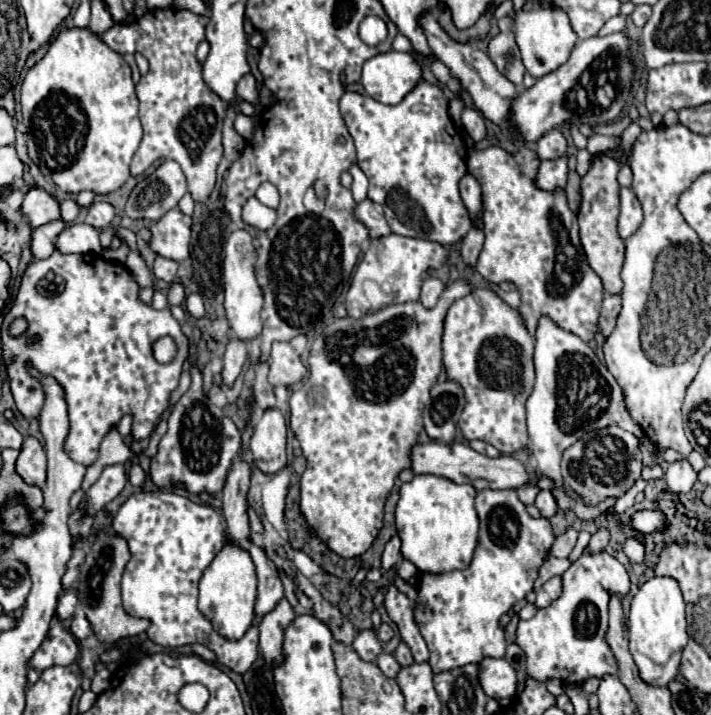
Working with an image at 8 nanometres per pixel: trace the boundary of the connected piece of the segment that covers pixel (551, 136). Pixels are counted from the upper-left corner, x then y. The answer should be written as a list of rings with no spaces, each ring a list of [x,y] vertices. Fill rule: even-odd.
[[[553,129],[537,141],[537,153],[541,159],[557,159],[567,153],[567,139],[559,129]]]

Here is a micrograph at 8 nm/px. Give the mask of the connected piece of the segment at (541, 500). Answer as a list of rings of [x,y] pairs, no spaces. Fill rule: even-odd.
[[[539,491],[539,495],[537,495],[537,499],[535,499],[535,507],[541,511],[541,515],[543,517],[553,517],[555,513],[557,513],[557,503],[555,503],[555,499],[553,499],[553,493],[551,491]]]

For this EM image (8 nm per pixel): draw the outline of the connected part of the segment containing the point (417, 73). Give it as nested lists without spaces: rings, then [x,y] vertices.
[[[387,51],[363,63],[361,85],[365,93],[385,105],[401,103],[421,81],[421,65],[409,53]]]

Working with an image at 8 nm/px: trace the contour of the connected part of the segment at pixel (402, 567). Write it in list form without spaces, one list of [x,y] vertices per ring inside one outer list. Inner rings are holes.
[[[403,559],[399,565],[397,565],[397,575],[401,577],[401,579],[405,579],[405,581],[409,581],[411,577],[415,577],[419,571],[417,571],[417,567],[411,563],[411,561],[407,561],[407,559]]]

